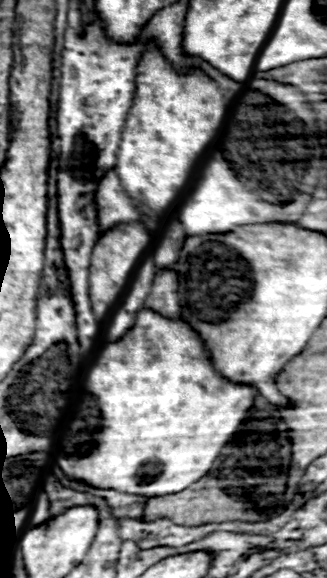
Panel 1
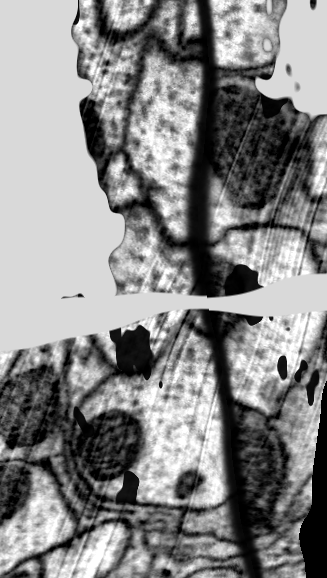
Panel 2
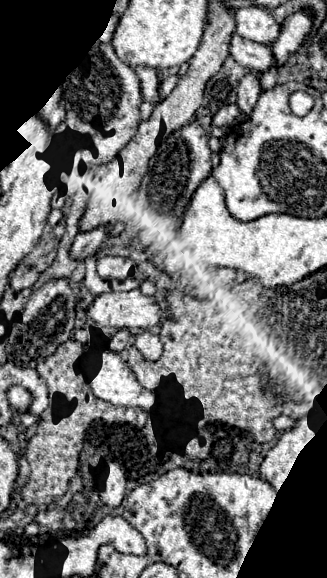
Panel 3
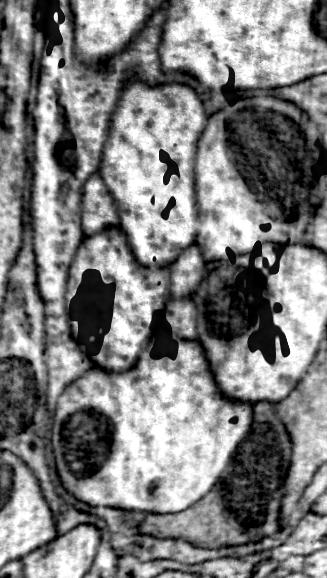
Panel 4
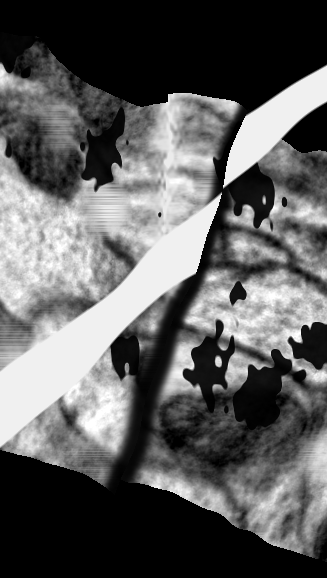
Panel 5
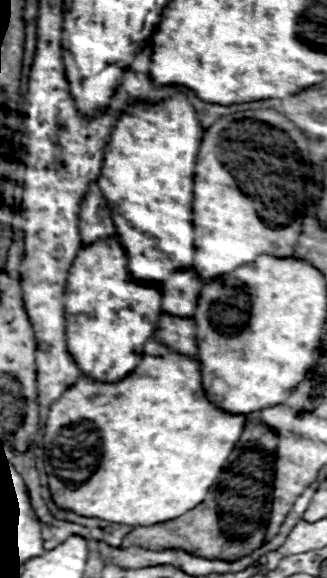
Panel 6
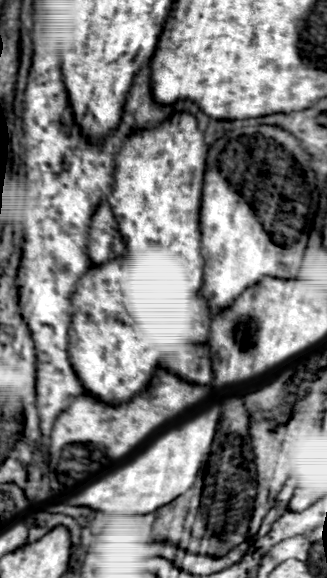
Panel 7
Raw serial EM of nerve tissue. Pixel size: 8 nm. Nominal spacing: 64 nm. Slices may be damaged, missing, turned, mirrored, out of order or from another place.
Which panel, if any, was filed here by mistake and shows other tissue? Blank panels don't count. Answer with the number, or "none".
3

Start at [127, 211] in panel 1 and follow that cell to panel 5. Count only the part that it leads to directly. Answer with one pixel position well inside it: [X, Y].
[248, 251]

